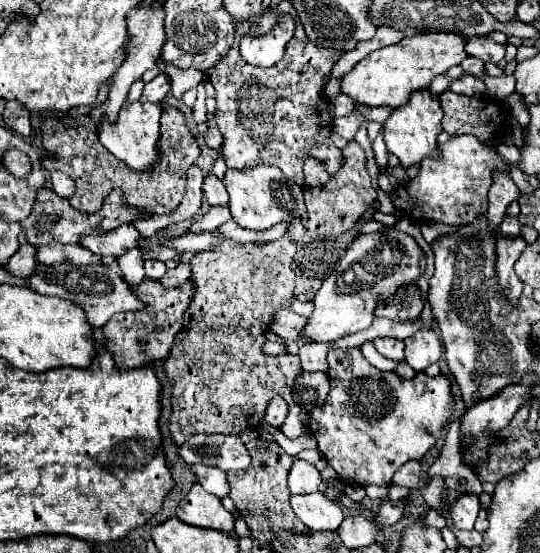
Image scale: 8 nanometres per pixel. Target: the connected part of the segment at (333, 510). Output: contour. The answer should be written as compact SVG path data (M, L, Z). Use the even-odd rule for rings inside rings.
M321 491L291 497L289 503L297 519L313 531L335 531L343 521L341 507L335 501L327 499Z

